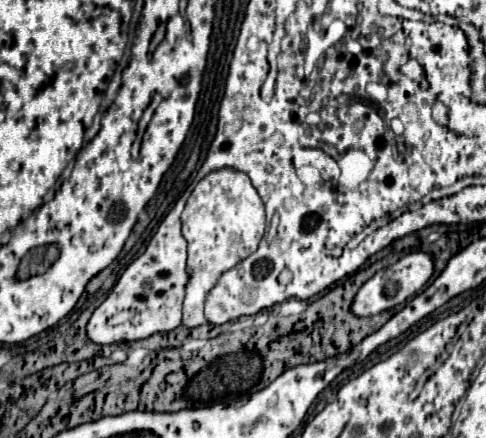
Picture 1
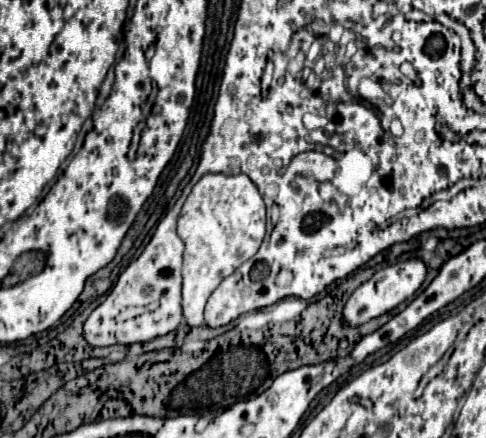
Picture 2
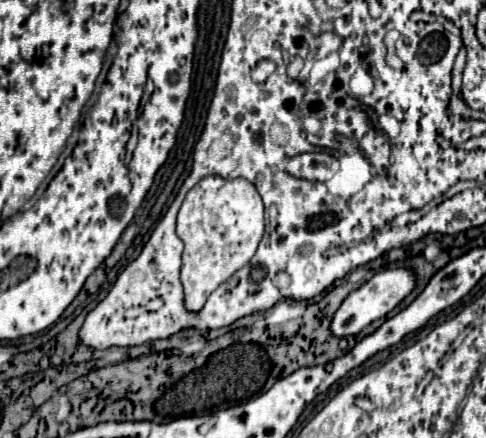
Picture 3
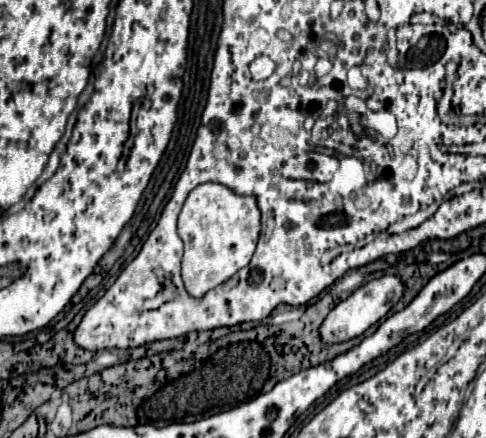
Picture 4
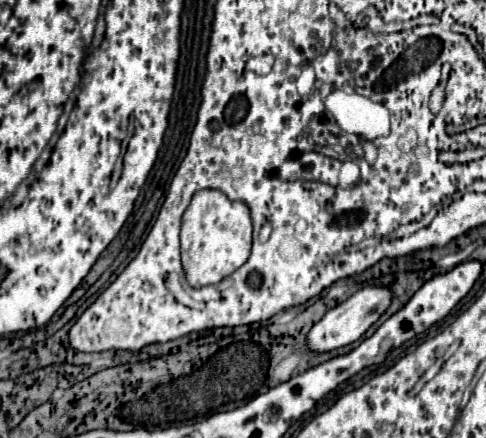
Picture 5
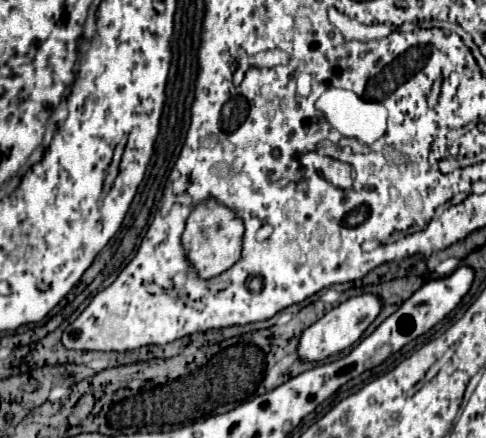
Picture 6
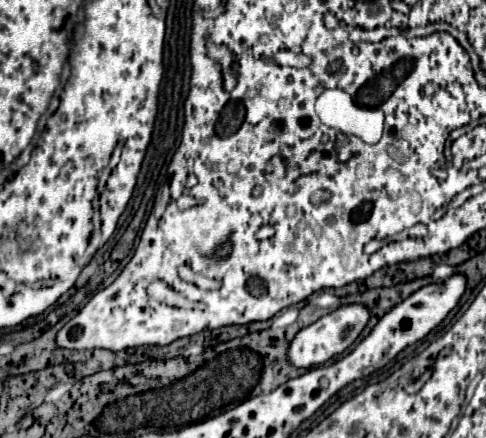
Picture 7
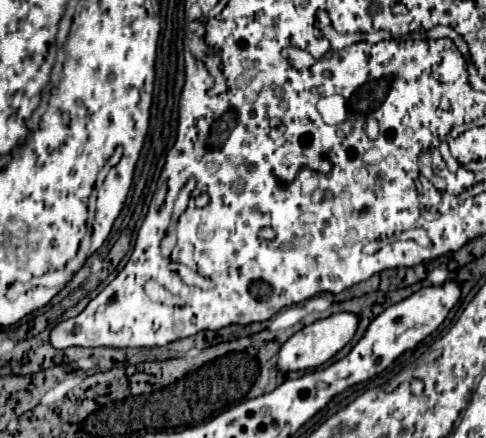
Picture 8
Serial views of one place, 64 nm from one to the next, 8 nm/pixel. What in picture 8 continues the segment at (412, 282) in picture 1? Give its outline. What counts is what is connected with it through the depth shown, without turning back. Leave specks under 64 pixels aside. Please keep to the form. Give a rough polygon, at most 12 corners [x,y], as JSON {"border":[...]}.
{"border":[[332,314],[290,336],[276,368],[318,368],[354,336],[358,316]]}

